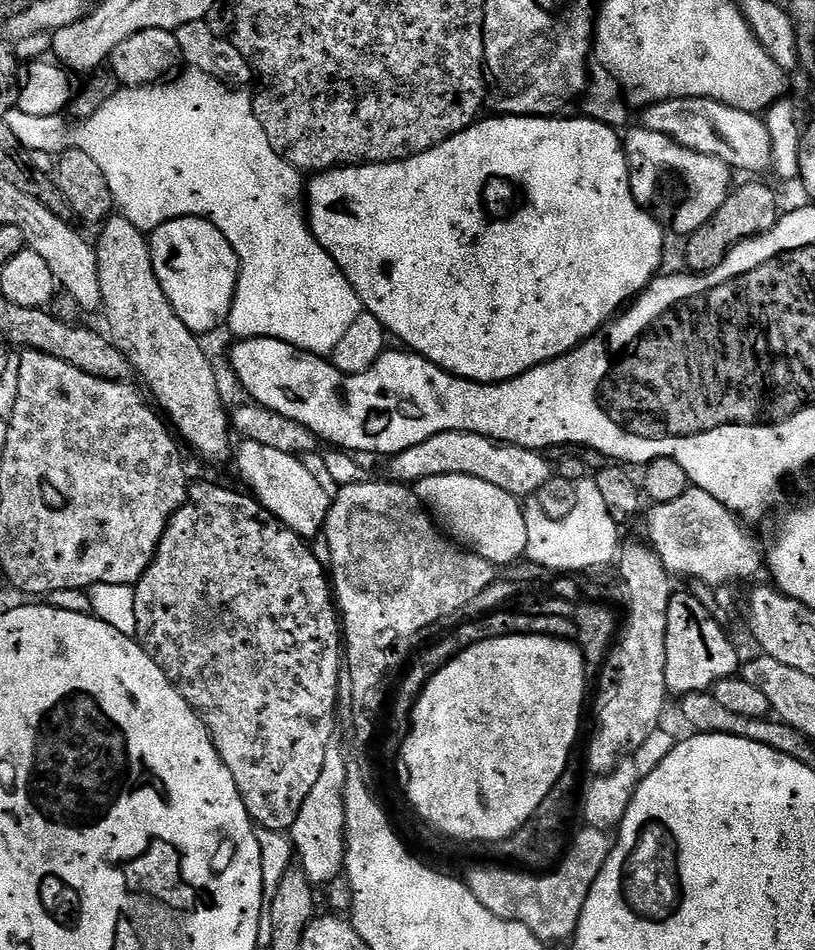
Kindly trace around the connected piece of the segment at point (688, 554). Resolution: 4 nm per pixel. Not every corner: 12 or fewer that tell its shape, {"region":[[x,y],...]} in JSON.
{"region":[[689,487],[646,540],[673,577],[748,580],[765,553],[745,521]]}

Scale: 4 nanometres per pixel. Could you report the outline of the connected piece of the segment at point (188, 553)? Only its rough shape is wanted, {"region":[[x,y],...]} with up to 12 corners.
{"region":[[189,483],[134,637],[256,828],[337,735],[342,617],[309,541]]}

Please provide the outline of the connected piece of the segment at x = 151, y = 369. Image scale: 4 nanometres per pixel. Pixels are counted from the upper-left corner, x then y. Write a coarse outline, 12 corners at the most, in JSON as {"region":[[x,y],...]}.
{"region":[[119,214],[94,240],[108,339],[202,459],[234,452],[197,333]]}

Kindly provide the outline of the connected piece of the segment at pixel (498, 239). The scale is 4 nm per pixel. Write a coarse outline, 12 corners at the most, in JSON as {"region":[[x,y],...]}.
{"region":[[499,114],[330,168],[308,226],[479,384],[589,340],[666,245],[617,129]]}

